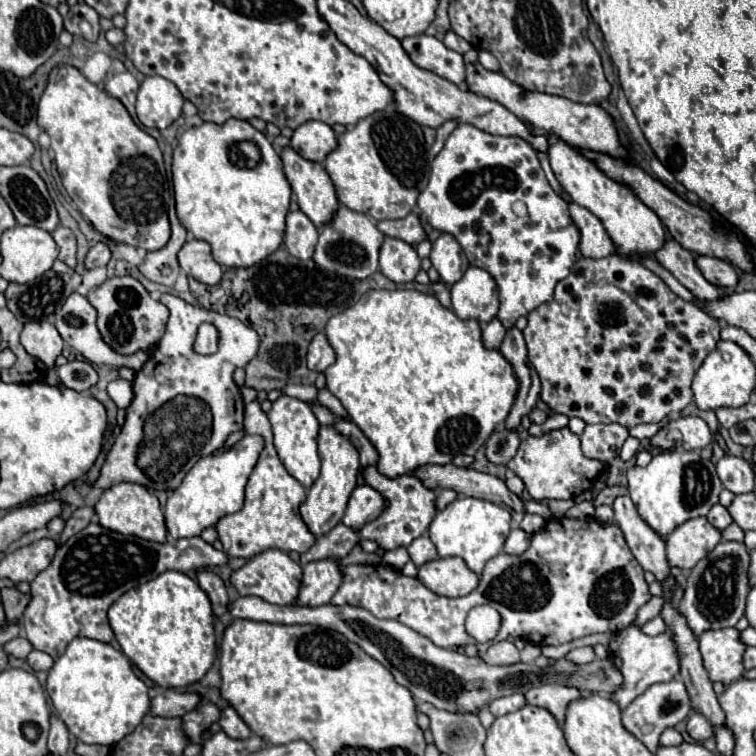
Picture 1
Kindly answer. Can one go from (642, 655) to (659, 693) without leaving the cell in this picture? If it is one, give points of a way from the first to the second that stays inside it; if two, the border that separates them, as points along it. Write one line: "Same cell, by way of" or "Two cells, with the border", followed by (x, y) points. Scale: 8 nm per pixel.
Two cells, with the border (622, 711), (653, 684), (670, 682), (677, 678)

